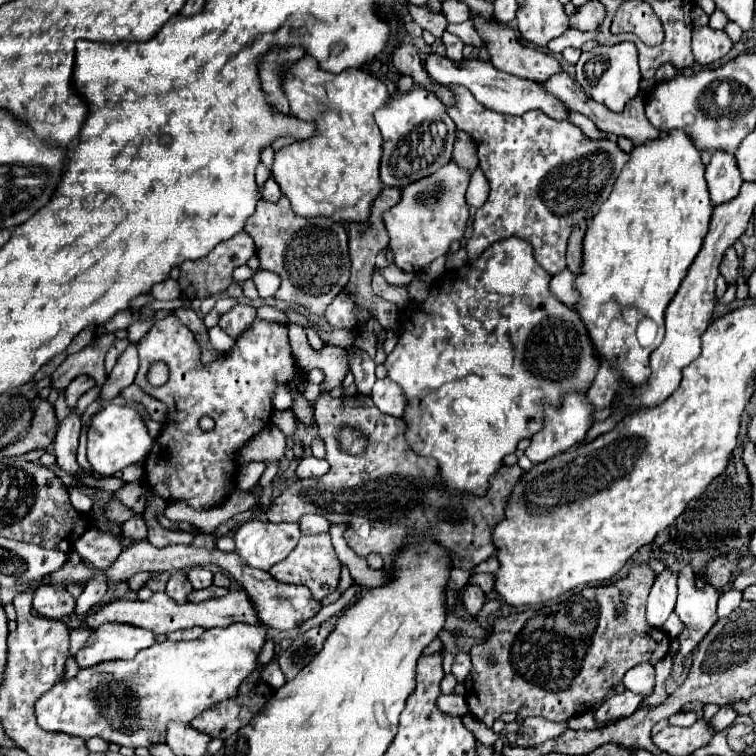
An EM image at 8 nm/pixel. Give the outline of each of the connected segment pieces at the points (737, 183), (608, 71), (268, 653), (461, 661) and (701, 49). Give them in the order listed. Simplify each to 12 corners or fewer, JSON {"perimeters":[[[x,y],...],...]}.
{"perimeters":[[[714,152],[706,166],[712,206],[736,198],[742,186],[734,156]],[[632,42],[582,52],[576,82],[622,112],[640,86]],[[266,640],[258,654],[258,666],[274,658],[274,640]],[[456,654],[452,674],[464,682],[470,670],[470,656]],[[694,28],[692,54],[702,66],[724,58],[732,40],[724,30]]]}

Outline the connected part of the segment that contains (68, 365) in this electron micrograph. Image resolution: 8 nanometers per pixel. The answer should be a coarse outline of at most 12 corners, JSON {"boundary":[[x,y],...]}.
{"boundary":[[106,332],[70,354],[50,376],[52,390],[66,390],[76,376],[106,382],[104,356],[114,342]]}

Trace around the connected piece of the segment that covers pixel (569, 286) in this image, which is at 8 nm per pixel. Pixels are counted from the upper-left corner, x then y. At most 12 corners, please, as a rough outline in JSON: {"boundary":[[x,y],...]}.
{"boundary":[[558,272],[550,280],[550,292],[566,306],[578,300],[574,274]]}

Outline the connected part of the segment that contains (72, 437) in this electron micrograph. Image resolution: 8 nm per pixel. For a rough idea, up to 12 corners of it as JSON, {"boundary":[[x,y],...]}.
{"boundary":[[74,410],[62,422],[54,456],[62,472],[76,476],[82,422]]}

